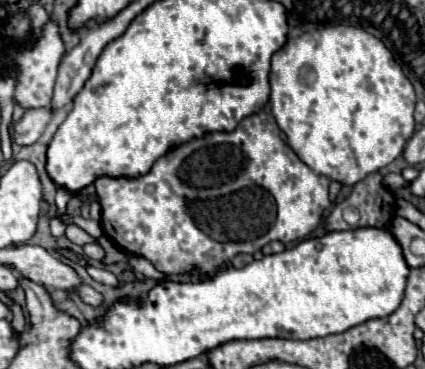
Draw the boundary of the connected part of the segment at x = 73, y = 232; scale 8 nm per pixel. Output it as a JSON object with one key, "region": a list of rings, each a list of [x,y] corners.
{"region":[[[69,225],[67,231],[65,231],[65,235],[69,237],[69,241],[73,241],[73,243],[77,243],[77,245],[87,245],[87,243],[93,243],[93,241],[95,241],[91,235],[87,235],[87,233],[85,233],[81,227],[77,227],[77,225]]]}

